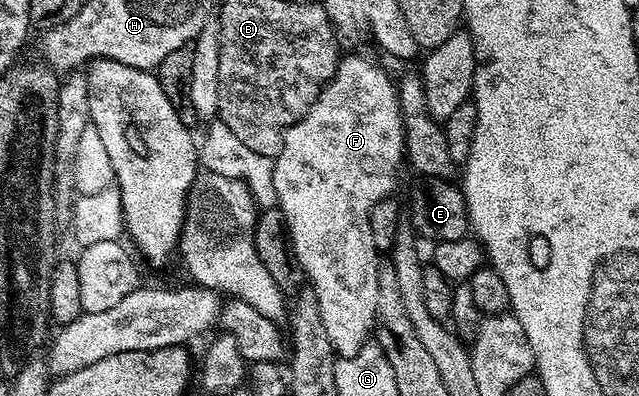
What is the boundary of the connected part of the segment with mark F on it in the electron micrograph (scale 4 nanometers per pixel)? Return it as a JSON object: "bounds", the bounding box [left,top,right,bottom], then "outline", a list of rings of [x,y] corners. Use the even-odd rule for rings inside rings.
{"bounds":[273,54,405,359],"outline":[[[344,54],[339,61],[335,75],[323,87],[317,101],[307,110],[305,117],[297,121],[283,134],[281,153],[274,158],[273,186],[276,189],[277,209],[283,215],[287,226],[287,237],[291,240],[291,249],[301,265],[310,290],[314,291],[319,308],[321,321],[325,321],[325,333],[329,333],[329,341],[333,345],[336,356],[341,359],[353,357],[372,338],[377,327],[377,289],[379,288],[379,264],[381,253],[373,245],[373,229],[369,229],[369,213],[373,205],[382,199],[392,198],[396,194],[395,186],[399,183],[399,170],[405,167],[405,152],[403,150],[403,114],[399,108],[399,93],[393,79],[390,79],[367,55]]]}

